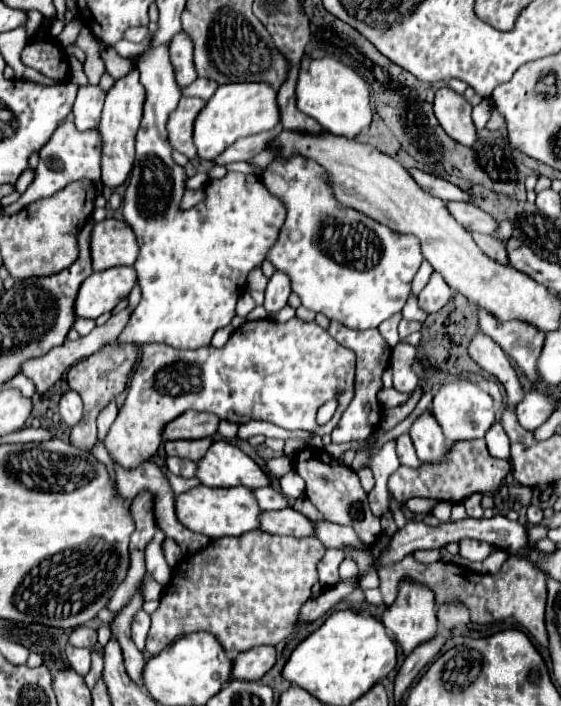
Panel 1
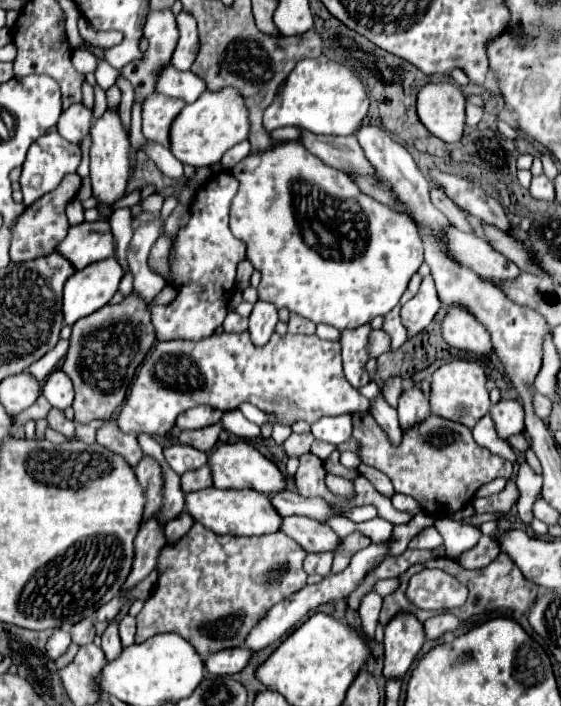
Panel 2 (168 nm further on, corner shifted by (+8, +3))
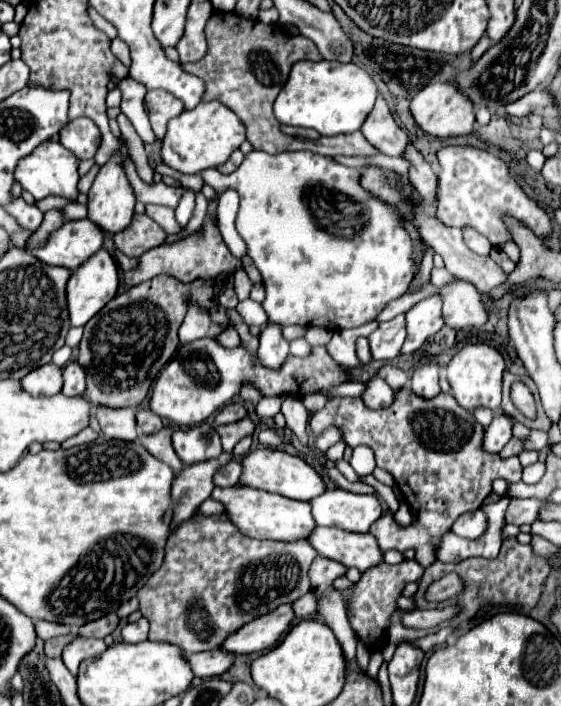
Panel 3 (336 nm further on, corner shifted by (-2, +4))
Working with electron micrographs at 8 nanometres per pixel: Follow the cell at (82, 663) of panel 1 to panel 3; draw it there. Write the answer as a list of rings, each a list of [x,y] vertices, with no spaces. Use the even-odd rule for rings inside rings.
[[[34,620],[34,624],[36,624],[36,634],[42,640],[48,640],[48,638],[54,638],[54,636],[60,636],[60,634],[70,634],[70,628],[64,626],[64,624],[58,624],[58,622]]]

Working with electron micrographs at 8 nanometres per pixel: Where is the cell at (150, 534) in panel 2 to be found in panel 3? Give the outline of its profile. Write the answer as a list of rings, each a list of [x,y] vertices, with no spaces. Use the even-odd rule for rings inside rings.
[[[222,452],[218,458],[186,464],[182,468],[182,472],[176,476],[172,484],[172,498],[176,502],[172,530],[176,528],[176,522],[180,522],[180,518],[192,516],[198,510],[198,506],[206,498],[210,498],[214,488],[214,474],[218,472],[218,468],[226,466],[230,460],[232,460],[232,454]]]

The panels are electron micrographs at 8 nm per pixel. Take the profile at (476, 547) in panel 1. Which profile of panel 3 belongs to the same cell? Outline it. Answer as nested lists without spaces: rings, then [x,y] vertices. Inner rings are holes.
[[[482,508],[474,510],[474,512],[466,512],[462,514],[454,524],[452,524],[452,532],[456,536],[468,538],[468,540],[478,540],[488,528],[488,518],[482,512]]]

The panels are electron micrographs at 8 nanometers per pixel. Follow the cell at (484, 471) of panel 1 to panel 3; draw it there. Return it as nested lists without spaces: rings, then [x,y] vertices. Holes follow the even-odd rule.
[[[400,388],[394,394],[394,402],[384,410],[370,410],[364,406],[362,398],[332,398],[326,402],[322,410],[318,410],[310,418],[310,430],[320,434],[328,426],[336,426],[342,432],[344,442],[354,448],[358,444],[366,444],[374,450],[376,464],[384,470],[388,470],[406,504],[412,508],[412,524],[408,528],[400,528],[393,520],[390,513],[384,513],[372,525],[372,534],[376,536],[380,550],[398,550],[404,552],[408,548],[416,550],[416,562],[428,568],[432,562],[436,562],[436,550],[440,546],[440,538],[450,530],[452,522],[464,514],[472,512],[482,506],[484,498],[492,492],[492,482],[496,478],[504,478],[506,482],[520,482],[522,478],[522,464],[518,456],[511,456],[506,459],[500,458],[498,454],[488,454],[482,450],[482,438],[484,438],[484,426],[478,424],[468,410],[464,410],[452,394],[438,394],[436,398],[422,398],[416,396],[410,388]]]

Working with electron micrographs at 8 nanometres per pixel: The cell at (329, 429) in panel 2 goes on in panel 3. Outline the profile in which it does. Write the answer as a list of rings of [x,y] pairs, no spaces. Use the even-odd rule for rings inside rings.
[[[330,428],[330,430],[324,430],[318,438],[316,438],[316,442],[314,442],[314,448],[316,450],[320,450],[320,452],[326,452],[332,444],[336,444],[340,440],[340,432],[336,430],[336,428]]]

